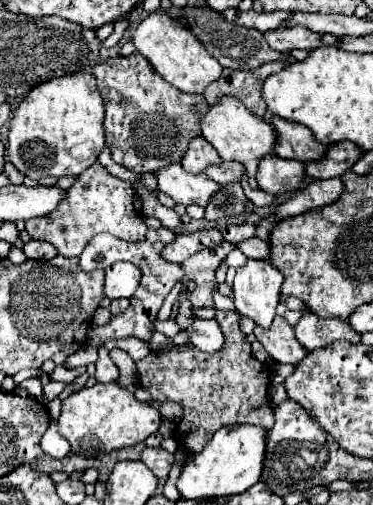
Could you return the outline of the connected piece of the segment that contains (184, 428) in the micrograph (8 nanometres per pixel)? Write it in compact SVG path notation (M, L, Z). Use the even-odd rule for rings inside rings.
M215 309L215 321L225 337L225 347L217 353L203 353L199 349L151 353L147 373L141 371L143 379L147 379L145 387L151 391L153 399L179 401L183 405L183 419L177 423L175 435L179 445L191 455L201 451L221 427L237 423L257 425L261 429L273 427L273 409L267 401L267 389L271 383L269 371L253 357L251 345L245 341L247 335L239 327L237 311Z

